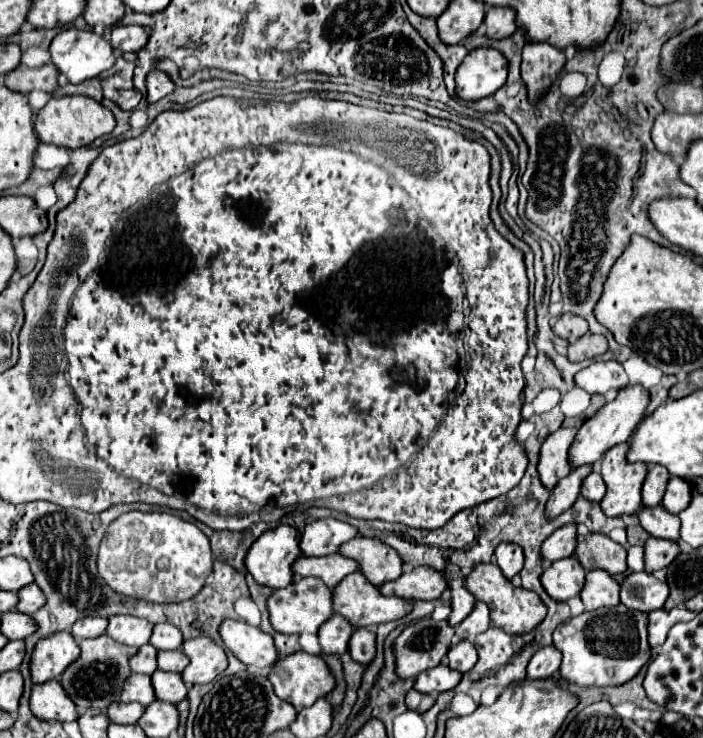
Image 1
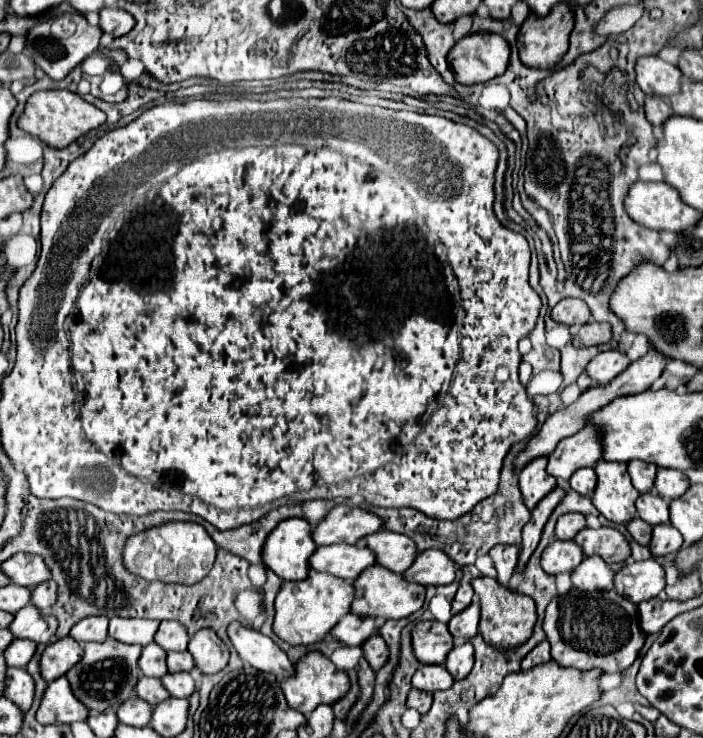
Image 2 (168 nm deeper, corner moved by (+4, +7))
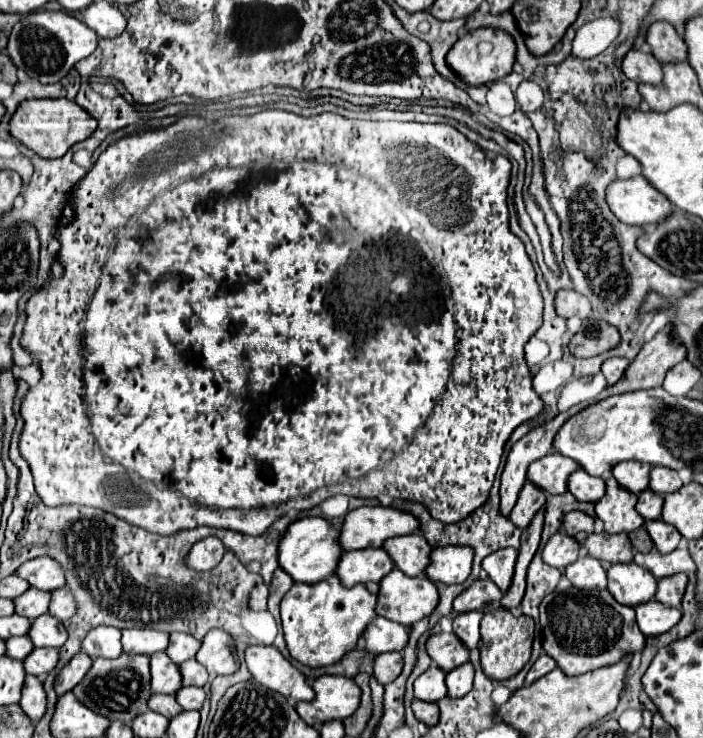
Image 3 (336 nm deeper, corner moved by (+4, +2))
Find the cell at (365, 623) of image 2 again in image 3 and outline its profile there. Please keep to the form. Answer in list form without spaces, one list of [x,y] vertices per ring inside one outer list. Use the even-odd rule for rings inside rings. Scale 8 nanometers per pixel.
[[[374,617],[372,625],[364,629],[362,641],[366,643],[366,651],[370,655],[386,653],[386,651],[402,651],[408,641],[408,629],[400,623],[388,621],[384,617]]]

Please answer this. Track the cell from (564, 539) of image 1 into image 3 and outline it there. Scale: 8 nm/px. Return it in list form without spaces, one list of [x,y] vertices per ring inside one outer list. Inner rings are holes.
[[[570,511],[566,517],[564,517],[564,523],[562,523],[562,529],[568,533],[568,535],[576,535],[580,531],[586,531],[586,533],[592,533],[594,531],[594,519],[582,511]]]

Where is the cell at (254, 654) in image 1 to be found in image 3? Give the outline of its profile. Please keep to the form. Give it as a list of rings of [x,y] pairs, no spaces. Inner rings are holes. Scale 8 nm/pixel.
[[[250,645],[244,655],[248,671],[260,685],[296,701],[314,699],[314,691],[306,685],[306,677],[274,645]]]

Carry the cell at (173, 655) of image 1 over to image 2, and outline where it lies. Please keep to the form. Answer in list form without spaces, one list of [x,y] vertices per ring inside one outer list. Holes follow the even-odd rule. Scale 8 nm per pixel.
[[[168,652],[168,670],[170,672],[192,672],[194,658],[190,652]]]

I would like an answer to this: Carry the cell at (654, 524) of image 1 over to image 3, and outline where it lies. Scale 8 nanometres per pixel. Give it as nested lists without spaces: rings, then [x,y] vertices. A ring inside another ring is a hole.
[[[646,489],[638,495],[638,503],[636,503],[636,511],[644,517],[644,521],[656,521],[656,519],[662,519],[662,505],[664,505],[664,499],[654,493],[652,489]]]

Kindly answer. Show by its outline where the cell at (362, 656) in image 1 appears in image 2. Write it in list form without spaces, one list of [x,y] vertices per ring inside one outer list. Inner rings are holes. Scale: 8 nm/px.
[[[374,636],[368,644],[362,646],[362,650],[364,650],[364,658],[370,662],[374,672],[378,672],[388,662],[388,646],[380,636]]]

